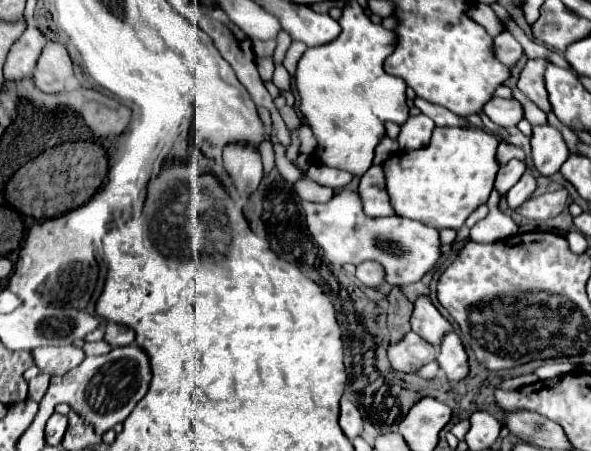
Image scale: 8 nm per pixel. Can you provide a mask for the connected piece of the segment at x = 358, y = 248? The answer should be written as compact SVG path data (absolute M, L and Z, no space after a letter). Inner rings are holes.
M342 190L326 204L308 204L304 202L306 224L312 234L312 240L324 250L330 264L360 264L364 260L376 260L386 270L386 282L392 286L408 286L418 282L426 272L430 272L440 260L440 234L424 226L422 222L388 216L388 218L368 218L362 212L362 202L356 192ZM380 244L388 244L392 248L402 250L402 254L388 252L380 248Z

